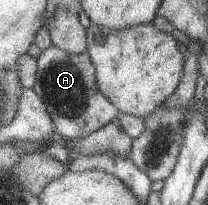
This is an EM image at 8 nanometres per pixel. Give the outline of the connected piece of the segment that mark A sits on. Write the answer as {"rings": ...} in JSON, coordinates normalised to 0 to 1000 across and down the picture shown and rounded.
{"rings":[[[250,215],[192,244],[173,327],[154,434],[207,493],[260,639],[313,678],[418,663],[558,576],[567,537],[476,449],[452,322],[413,249],[365,268],[322,263]]]}

